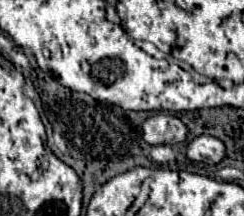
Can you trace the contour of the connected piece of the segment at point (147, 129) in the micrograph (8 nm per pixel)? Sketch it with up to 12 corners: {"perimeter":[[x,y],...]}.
{"perimeter":[[167,113],[151,115],[143,127],[149,145],[185,141],[187,127]]}

